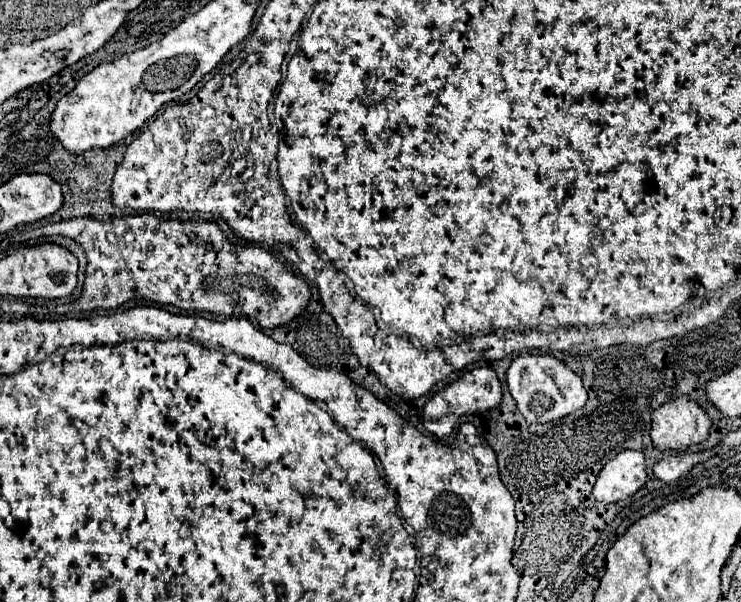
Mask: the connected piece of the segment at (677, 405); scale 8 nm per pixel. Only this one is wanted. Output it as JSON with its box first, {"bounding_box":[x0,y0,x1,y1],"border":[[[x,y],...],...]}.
{"bounding_box":[651,397,709,451],"border":[[[679,397],[653,411],[651,441],[661,451],[683,451],[689,445],[703,443],[709,435],[709,427],[709,413],[695,399]]]}

